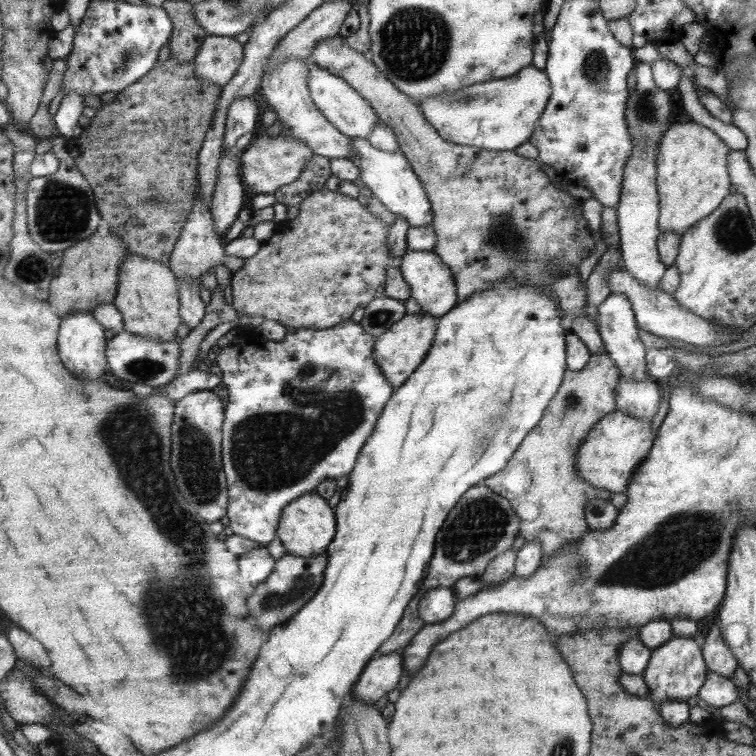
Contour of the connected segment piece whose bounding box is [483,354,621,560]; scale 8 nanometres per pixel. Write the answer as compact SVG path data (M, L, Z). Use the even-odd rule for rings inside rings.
M607 354L589 356L585 366L577 372L566 369L557 394L550 400L550 404L543 412L537 426L519 443L518 450L511 455L506 466L493 476L483 480L483 484L487 488L510 501L510 506L520 521L518 535L525 542L531 542L531 540L539 542L543 560L547 560L549 556L558 552L559 548L564 548L567 544L575 544L581 536L590 531L585 515L586 504L589 500L593 500L593 498L610 500L607 491L590 486L583 481L582 477L578 476L578 473L575 472L575 454L591 427L607 413L617 409L615 398L617 398L616 388L618 388L619 378L621 378L621 373L618 366Z

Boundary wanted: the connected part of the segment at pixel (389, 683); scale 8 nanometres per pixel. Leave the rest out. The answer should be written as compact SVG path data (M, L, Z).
M401 651L384 655L375 654L359 675L350 696L364 704L373 704L397 688L401 674L403 674Z

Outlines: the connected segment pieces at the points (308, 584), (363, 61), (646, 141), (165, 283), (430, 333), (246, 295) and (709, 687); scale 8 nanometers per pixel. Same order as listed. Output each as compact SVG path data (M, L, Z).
M325 553L312 557L282 555L274 562L274 570L269 578L255 585L255 592L247 598L246 606L251 608L251 616L259 620L259 628L271 628L293 618L295 612L309 602L322 586L327 557Z
M339 34L319 40L311 48L309 57L319 68L327 69L353 86L378 113L379 121L394 132L400 152L425 186L433 212L430 227L436 237L432 252L441 257L453 274L459 303L499 284L513 288L527 285L543 295L550 295L554 290L554 273L548 270L548 264L554 264L556 270L562 272L577 272L579 262L595 248L595 232L591 232L591 224L587 224L587 216L583 216L583 200L565 191L567 182L561 179L549 181L539 162L520 157L514 151L494 151L443 140L423 116L419 105L369 60L368 55L349 48Z
M636 62L635 89L625 100L625 123L631 139L631 154L623 164L623 172L619 192L617 210L617 233L621 251L621 264L640 284L645 287L658 288L659 279L664 273L665 265L662 264L657 250L658 236L661 234L658 224L659 194L658 194L658 158L659 139L663 132L670 126L669 112L671 102L666 89L658 88L655 84L653 70L650 64Z
M127 252L119 270L117 294L112 302L121 313L125 332L163 343L175 341L175 329L182 321L178 298L177 278L168 262L149 260Z
M418 312L417 314L407 314L389 327L387 332L374 338L374 360L382 370L383 376L391 388L396 389L406 382L415 368L422 363L422 360L429 354L434 341L434 333L437 330L437 318Z
M325 188L312 192L305 198L298 206L298 214L296 218L292 220L285 219L285 222L281 222L279 226L279 232L273 233L273 235L264 242L261 242L261 247L251 258L243 259L243 265L239 270L230 276L231 286L231 307L235 310L237 315L246 314L256 320L273 320L283 326L291 326L295 329L315 329L321 330L334 327L335 324L342 323L347 320L353 310L361 304L365 307L371 300L385 296L385 283L386 283L386 271L389 268L390 248L386 245L386 239L388 236L388 230L386 226L382 226L379 220L376 220L369 212L365 212L365 208L349 196L339 193L339 191L329 191Z
M709 672L698 697L708 704L708 708L719 709L733 704L738 698L738 691L731 679Z

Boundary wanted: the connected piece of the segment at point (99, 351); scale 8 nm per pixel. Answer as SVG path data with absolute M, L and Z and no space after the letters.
M73 311L71 315L61 317L57 333L57 350L61 362L81 380L101 379L105 370L105 330L89 311Z

